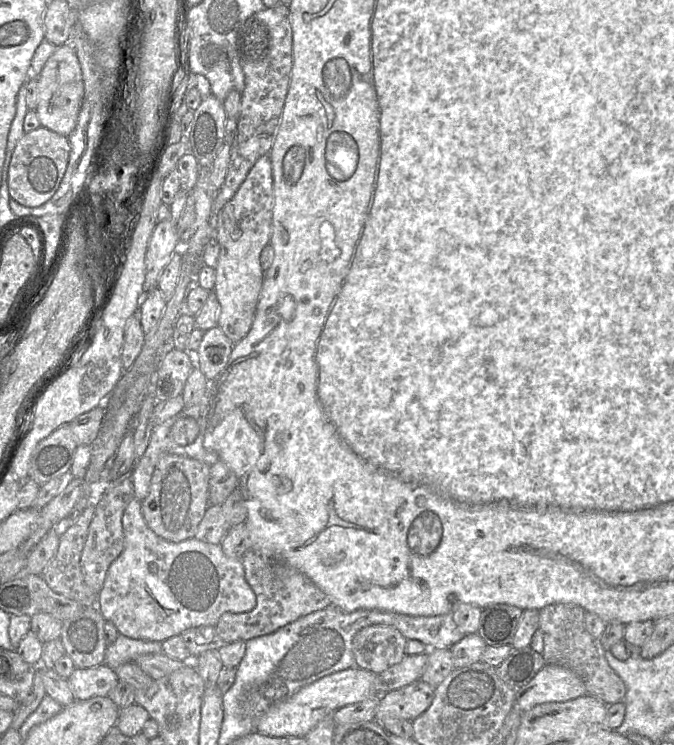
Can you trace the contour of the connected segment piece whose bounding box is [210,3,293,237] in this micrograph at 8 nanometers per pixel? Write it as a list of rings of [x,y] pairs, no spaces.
[[[288,5],[266,8],[250,16],[239,28],[237,51],[245,87],[241,93],[237,134],[231,145],[225,181],[212,201],[210,224],[215,235],[216,215],[235,195],[255,162],[268,154],[276,138],[293,65],[292,28]]]

